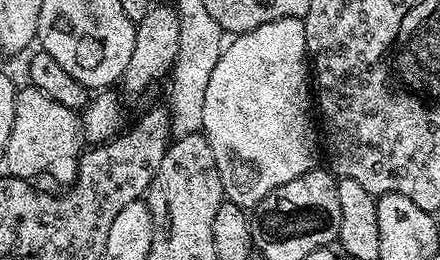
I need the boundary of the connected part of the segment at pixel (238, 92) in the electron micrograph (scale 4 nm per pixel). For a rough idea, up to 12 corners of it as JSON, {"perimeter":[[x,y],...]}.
{"perimeter":[[302,18],[232,36],[201,130],[250,210],[316,168]]}

